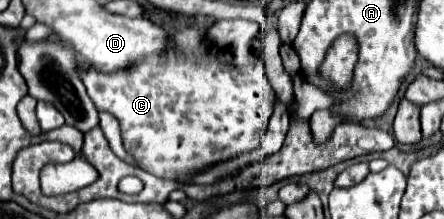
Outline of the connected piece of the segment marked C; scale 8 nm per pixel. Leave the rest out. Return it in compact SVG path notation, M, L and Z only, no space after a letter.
M178 24L168 26L168 32L176 36L176 56L156 56L156 60L144 60L144 64L132 72L104 74L80 66L80 80L84 80L96 110L108 112L120 122L124 148L142 170L164 180L188 182L194 174L218 162L226 162L244 152L256 150L268 130L276 96L268 84L264 62L258 54L252 66L240 68L232 64L230 52L226 48L218 48L218 44L208 36L206 28L196 24Z

